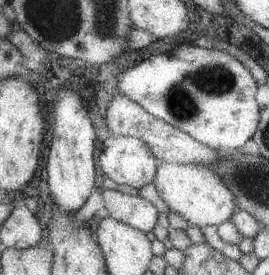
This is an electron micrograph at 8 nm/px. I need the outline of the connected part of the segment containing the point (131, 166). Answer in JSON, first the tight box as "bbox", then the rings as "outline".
{"bbox":[98,134,163,189],"outline":[[[114,134],[103,141],[98,159],[105,175],[116,184],[127,184],[136,189],[143,188],[151,182],[154,183],[158,176],[158,168],[163,163],[155,156],[151,146],[143,140],[135,137],[115,136]]]}

